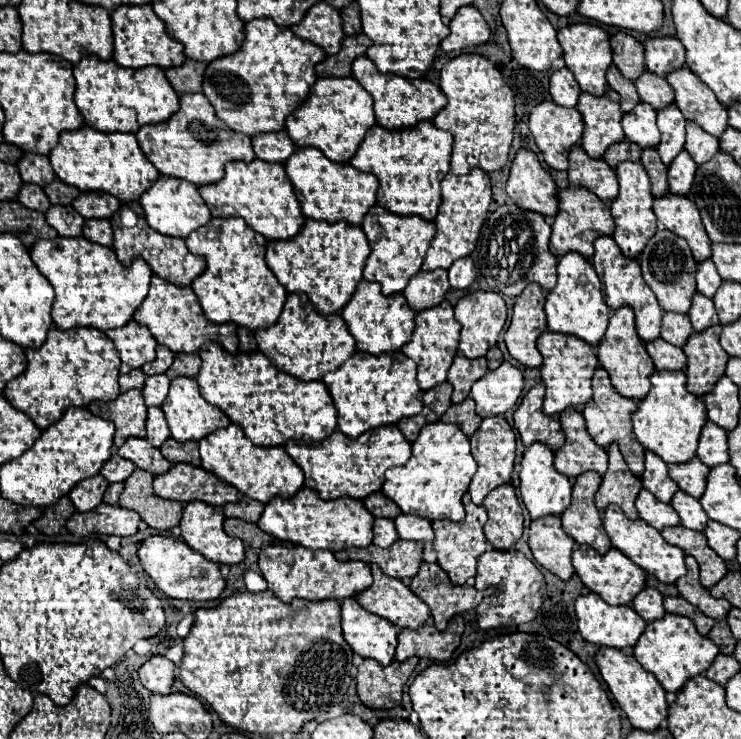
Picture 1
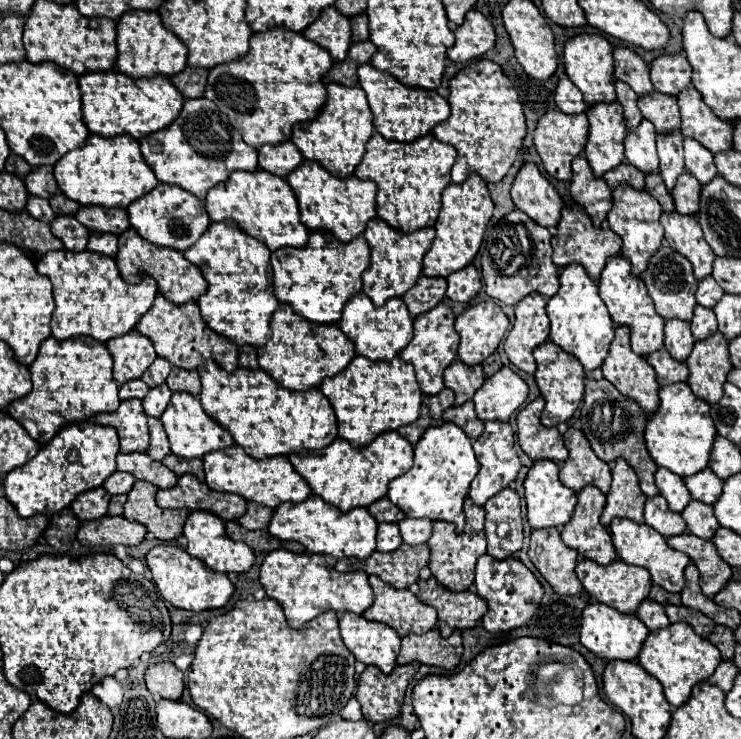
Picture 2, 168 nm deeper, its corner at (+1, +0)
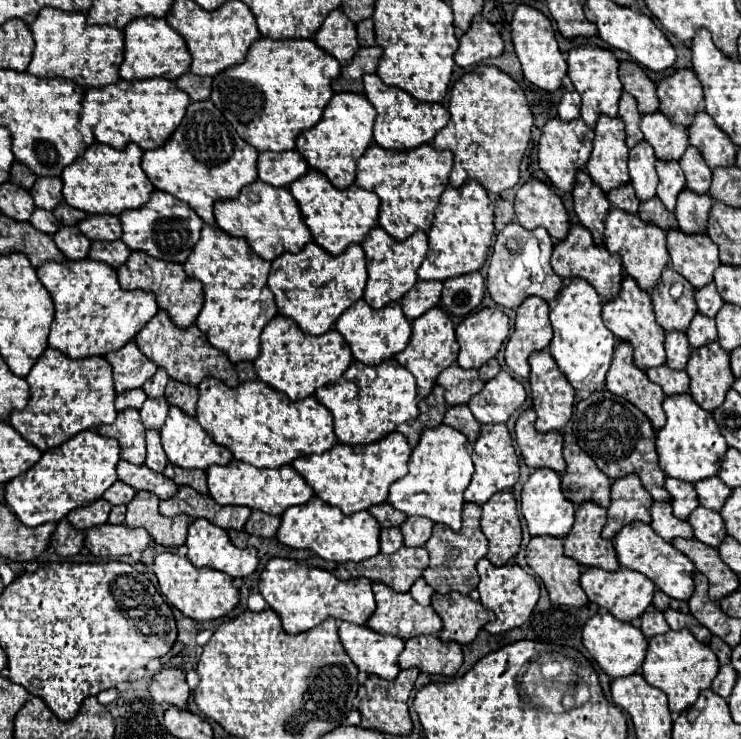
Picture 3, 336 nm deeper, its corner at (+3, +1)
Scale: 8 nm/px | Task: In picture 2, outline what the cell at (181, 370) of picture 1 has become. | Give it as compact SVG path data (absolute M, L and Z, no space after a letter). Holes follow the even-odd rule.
M173 368L167 378L167 386L171 388L171 392L189 392L193 396L197 396L201 392L201 382L199 382L197 370L185 372L181 368Z

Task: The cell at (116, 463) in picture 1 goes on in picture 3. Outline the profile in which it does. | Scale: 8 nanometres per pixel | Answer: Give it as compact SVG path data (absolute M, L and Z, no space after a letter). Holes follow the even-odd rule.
M117 481L117 483L113 483L113 485L105 491L103 499L107 499L111 505L127 505L127 503L133 499L133 495L135 495L135 489L133 489L133 487L129 487L127 483Z

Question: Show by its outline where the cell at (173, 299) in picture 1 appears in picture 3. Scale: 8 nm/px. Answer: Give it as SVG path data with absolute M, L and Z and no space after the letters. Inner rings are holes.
M157 311L157 315L137 333L135 337L137 347L153 361L157 367L163 367L171 379L177 379L187 385L199 385L203 377L217 377L225 385L235 387L239 383L237 373L233 369L233 363L223 351L217 351L209 341L207 335L193 323L191 327L177 327L173 321L169 321L167 311Z

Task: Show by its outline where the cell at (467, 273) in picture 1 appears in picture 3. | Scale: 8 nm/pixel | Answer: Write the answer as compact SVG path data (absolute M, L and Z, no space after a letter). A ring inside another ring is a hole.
M475 271L469 275L459 275L443 281L443 305L457 317L469 315L475 307L479 307L485 293L483 277Z

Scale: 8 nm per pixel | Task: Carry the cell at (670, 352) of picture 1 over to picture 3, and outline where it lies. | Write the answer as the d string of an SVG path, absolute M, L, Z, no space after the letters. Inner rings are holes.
M661 365L661 367L647 369L647 377L653 383L661 385L665 395L677 395L689 391L689 375L685 371L673 371L671 367Z

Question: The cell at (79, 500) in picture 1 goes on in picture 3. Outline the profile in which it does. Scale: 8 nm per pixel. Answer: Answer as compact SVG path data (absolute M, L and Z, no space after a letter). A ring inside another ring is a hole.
M97 499L85 507L77 507L77 511L71 511L67 515L69 523L77 529L89 529L89 527L95 527L95 525L101 525L107 521L107 515L111 511L111 505L105 501L105 499Z

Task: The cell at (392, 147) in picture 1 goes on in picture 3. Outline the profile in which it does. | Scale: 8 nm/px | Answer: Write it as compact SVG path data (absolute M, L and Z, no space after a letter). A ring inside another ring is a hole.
M371 143L371 147L357 159L357 179L355 185L371 189L379 195L379 225L397 241L405 241L415 231L429 231L433 225L435 209L439 197L449 185L449 173L453 167L451 151L437 151L433 145L425 143L409 151L385 151L381 145Z

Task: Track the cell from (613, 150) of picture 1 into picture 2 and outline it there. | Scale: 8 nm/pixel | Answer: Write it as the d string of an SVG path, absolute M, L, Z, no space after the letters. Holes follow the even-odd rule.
M627 162L623 166L619 164L619 168L613 168L611 172L607 172L603 176L603 180L609 184L611 190L617 188L619 184L627 184L635 190L643 190L643 186L645 186L645 176L637 168L631 168Z

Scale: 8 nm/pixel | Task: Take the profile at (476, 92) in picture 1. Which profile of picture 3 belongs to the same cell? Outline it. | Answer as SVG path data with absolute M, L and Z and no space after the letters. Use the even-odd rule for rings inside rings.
M479 65L453 85L449 113L451 121L433 139L433 147L449 149L455 155L449 185L461 187L467 179L475 179L489 193L513 187L519 181L519 163L531 141L533 125L523 89L501 69Z

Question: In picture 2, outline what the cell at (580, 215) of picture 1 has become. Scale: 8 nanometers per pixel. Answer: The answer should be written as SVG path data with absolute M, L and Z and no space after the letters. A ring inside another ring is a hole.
M579 206L563 210L563 216L561 216L557 232L555 232L553 240L551 240L551 246L553 246L553 262L555 262L555 266L565 268L565 266L569 266L573 262L581 264L595 284L599 282L601 270L607 264L607 258L621 254L621 240L619 240L619 236L615 236L609 228L607 230L595 230L591 218Z

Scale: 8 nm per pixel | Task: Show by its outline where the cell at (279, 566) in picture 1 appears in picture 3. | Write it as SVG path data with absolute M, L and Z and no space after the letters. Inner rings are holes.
M281 557L269 559L259 579L259 593L265 597L267 605L281 617L283 629L291 635L309 631L327 617L365 625L371 613L375 611L375 599L369 579L357 577L341 581L325 569L309 567L295 559L281 559Z

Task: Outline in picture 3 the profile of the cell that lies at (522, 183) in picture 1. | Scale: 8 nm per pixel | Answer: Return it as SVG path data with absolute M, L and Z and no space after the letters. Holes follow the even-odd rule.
M533 177L523 183L515 195L515 215L517 223L525 229L545 227L557 241L565 239L569 229L569 217L559 195L555 195L549 185Z

